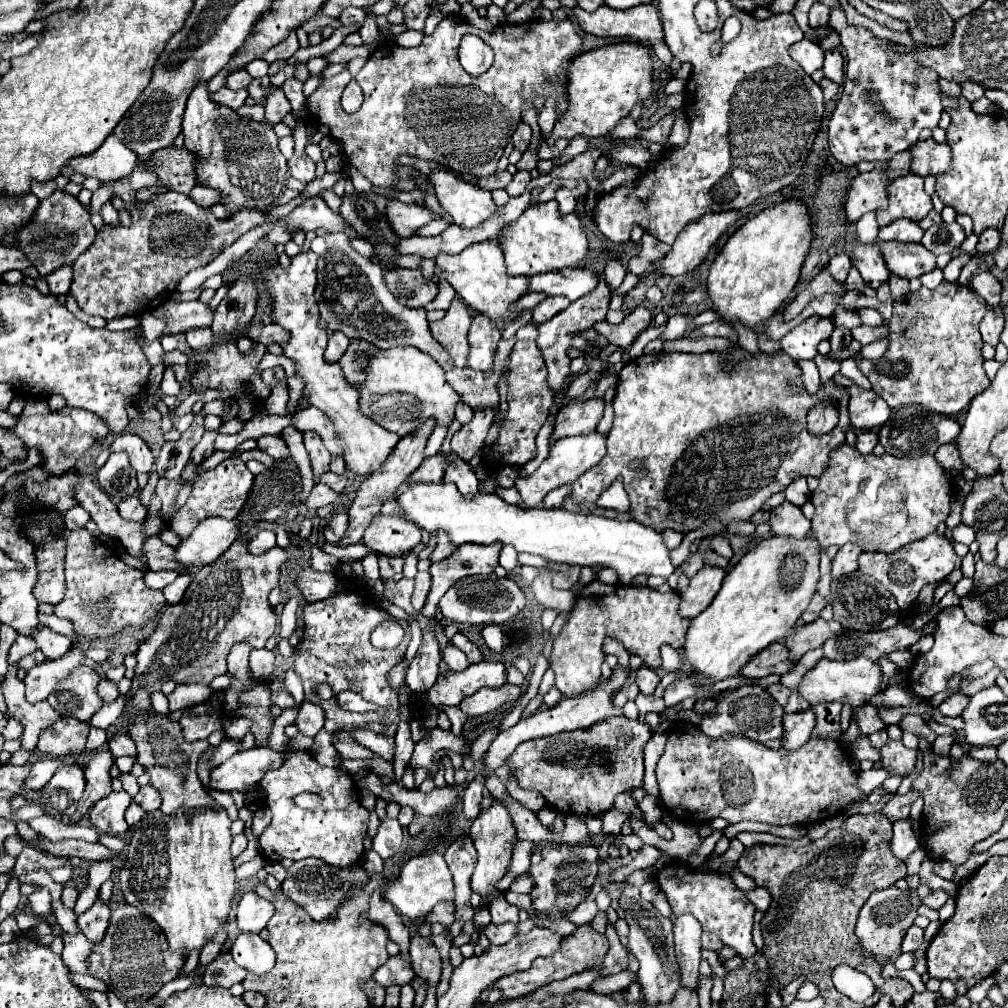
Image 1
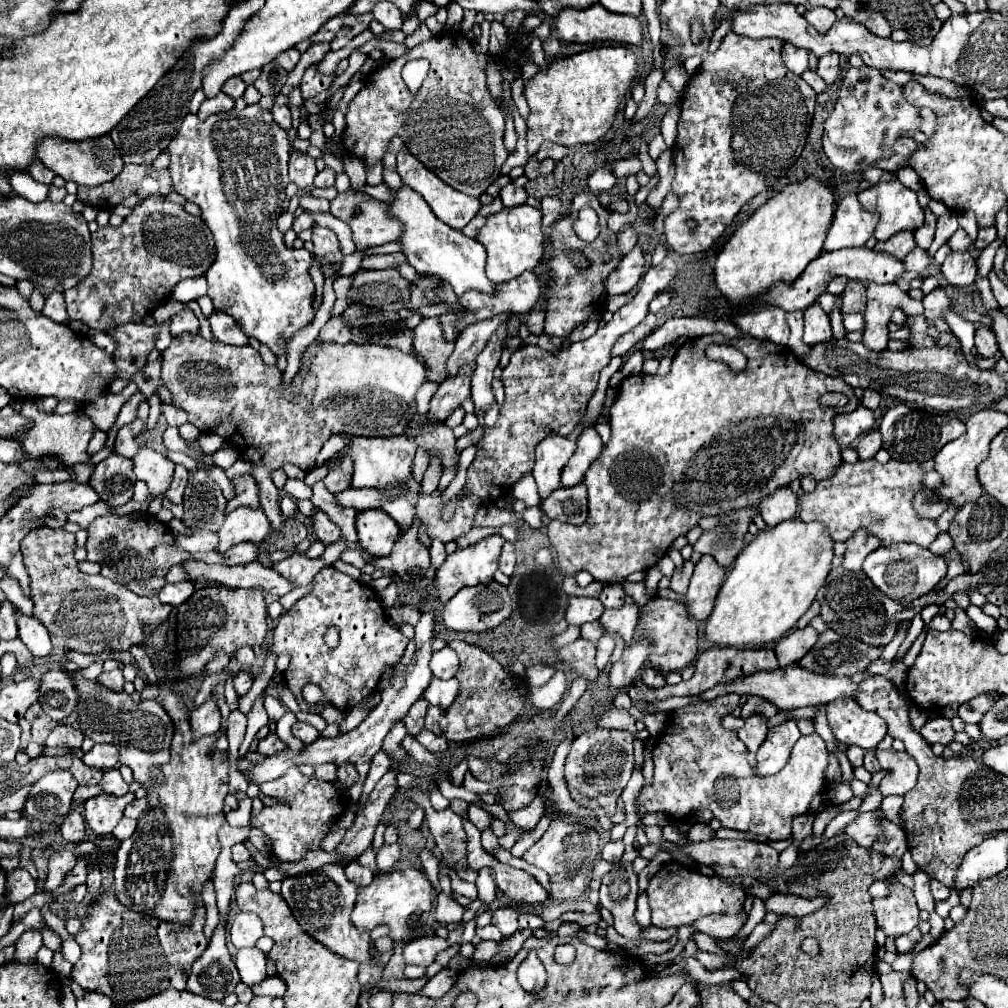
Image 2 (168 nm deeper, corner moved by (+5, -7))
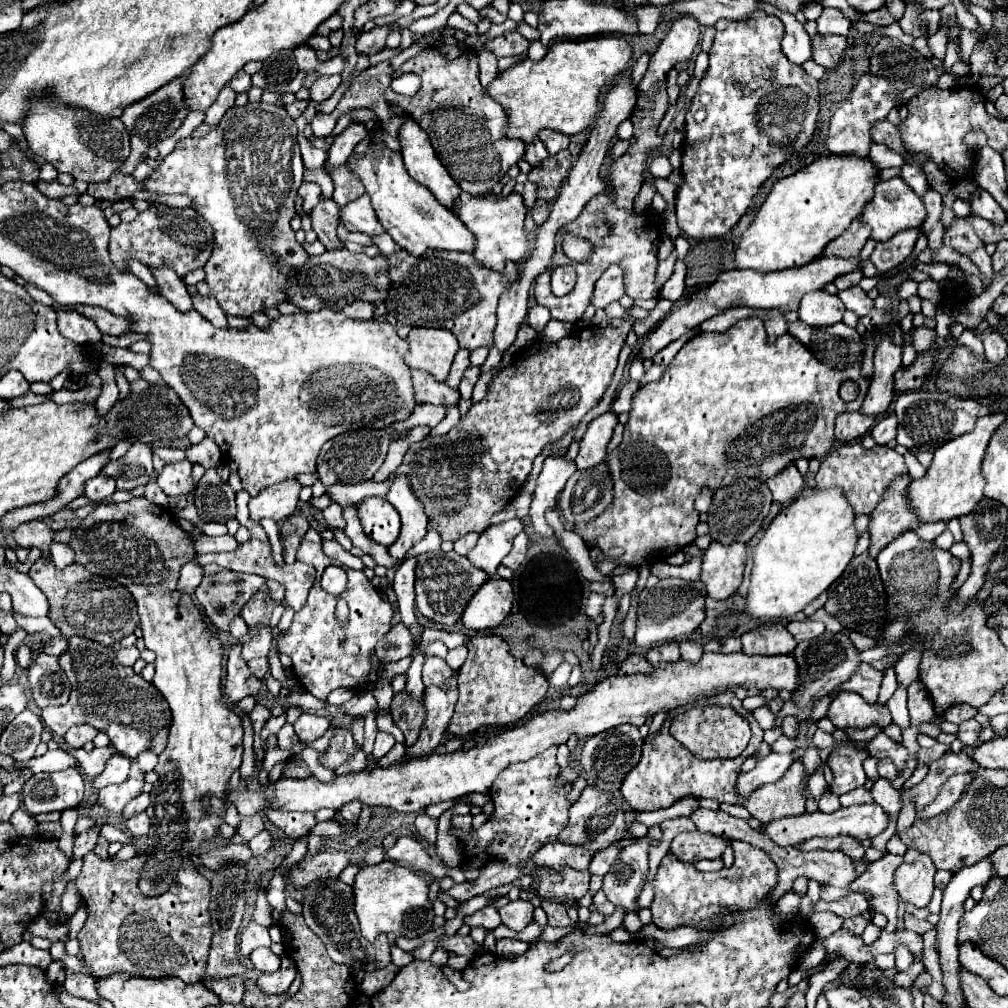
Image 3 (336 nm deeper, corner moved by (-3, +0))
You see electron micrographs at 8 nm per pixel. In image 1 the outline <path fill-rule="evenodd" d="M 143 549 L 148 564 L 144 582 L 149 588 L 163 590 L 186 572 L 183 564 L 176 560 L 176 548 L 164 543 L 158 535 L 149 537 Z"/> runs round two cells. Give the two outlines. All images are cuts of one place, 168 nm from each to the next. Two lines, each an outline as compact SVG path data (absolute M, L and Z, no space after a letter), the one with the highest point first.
M151 536L145 542L144 556L147 558L147 570L173 570L179 574L185 573L185 567L176 560L176 548L160 540L159 536Z
M162 569L160 571L146 570L144 575L144 582L149 588L163 590L168 583L174 582L179 572Z

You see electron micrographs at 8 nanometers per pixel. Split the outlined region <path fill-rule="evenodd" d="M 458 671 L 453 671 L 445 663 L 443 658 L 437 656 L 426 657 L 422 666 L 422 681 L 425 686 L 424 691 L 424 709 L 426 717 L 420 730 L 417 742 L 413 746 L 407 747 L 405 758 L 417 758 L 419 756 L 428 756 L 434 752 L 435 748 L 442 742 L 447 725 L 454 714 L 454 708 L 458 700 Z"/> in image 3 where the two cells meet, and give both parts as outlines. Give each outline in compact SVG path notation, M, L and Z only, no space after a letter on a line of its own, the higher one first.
M437 656L426 657L422 666L422 681L425 687L446 683L454 677L454 671L445 663L443 658Z
M454 671L454 677L446 683L425 687L423 697L426 717L417 742L407 747L405 758L428 756L442 742L458 700L457 679L458 671Z

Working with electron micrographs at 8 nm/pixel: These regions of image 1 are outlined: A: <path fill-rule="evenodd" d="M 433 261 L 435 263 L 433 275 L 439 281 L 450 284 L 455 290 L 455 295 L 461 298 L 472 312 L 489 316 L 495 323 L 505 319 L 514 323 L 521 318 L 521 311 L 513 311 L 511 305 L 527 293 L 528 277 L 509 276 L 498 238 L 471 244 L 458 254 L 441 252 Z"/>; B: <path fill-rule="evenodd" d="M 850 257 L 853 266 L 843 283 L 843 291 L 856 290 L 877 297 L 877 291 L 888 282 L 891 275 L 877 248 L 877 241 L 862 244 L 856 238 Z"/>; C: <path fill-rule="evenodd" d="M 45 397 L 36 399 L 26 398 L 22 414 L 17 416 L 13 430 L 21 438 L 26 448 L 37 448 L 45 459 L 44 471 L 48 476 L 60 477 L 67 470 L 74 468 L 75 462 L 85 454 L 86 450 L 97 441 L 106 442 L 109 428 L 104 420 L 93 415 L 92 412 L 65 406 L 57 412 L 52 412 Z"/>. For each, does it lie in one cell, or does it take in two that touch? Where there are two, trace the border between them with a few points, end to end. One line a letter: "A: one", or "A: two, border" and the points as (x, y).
A: one
B: two, border (853, 264), (863, 281), (876, 291)
C: one

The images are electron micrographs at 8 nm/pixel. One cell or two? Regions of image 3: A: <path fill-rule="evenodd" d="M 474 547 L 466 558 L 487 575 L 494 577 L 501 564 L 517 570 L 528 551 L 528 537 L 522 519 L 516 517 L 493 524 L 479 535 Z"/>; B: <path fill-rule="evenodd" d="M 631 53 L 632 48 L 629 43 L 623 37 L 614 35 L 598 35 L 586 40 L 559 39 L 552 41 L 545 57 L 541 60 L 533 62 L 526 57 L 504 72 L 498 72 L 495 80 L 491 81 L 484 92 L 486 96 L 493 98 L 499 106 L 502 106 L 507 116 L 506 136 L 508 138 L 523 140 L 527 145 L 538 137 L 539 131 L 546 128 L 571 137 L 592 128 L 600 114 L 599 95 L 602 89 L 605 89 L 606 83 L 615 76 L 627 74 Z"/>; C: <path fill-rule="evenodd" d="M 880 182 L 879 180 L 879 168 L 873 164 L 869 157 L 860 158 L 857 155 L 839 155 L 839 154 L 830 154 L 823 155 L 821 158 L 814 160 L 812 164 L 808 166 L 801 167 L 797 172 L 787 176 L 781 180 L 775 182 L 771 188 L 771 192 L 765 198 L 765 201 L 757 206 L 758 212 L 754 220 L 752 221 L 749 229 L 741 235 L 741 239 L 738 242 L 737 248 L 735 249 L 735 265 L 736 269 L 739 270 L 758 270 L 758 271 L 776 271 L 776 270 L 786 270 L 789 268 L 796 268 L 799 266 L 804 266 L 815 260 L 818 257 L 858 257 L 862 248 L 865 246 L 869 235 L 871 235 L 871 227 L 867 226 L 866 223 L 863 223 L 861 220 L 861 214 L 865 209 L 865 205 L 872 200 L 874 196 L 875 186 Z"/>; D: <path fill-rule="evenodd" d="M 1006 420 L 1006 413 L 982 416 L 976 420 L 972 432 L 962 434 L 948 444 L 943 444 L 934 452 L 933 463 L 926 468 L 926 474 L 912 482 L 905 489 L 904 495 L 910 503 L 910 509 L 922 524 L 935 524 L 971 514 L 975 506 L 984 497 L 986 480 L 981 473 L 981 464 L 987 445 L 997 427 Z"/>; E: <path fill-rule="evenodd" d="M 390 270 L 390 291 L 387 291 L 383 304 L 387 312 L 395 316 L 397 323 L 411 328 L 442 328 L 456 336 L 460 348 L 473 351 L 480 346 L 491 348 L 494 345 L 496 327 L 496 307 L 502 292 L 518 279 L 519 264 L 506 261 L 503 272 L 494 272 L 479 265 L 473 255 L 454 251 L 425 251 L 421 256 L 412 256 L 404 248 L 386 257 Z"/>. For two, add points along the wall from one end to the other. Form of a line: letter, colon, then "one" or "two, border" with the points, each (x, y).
A: two, border (523, 531), (513, 539), (510, 550), (501, 560), (502, 563)
B: one
C: two, border (860, 217), (855, 218), (837, 235), (822, 250), (820, 256)
D: one
E: one

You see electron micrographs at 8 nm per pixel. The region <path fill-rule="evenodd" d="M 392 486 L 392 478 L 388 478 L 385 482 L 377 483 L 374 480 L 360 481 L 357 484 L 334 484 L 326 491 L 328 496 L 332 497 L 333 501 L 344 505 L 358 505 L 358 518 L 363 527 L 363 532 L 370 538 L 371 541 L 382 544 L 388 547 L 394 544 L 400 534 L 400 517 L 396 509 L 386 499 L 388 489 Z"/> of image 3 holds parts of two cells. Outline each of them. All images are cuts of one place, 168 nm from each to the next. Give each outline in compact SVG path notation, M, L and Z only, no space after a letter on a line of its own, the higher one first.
M388 478L385 482L377 483L374 480L360 481L357 484L334 484L326 491L333 501L344 505L360 504L364 498L377 496L386 498L388 489L392 486L392 478Z
M370 496L358 504L358 518L371 541L388 547L400 534L400 517L386 498Z

